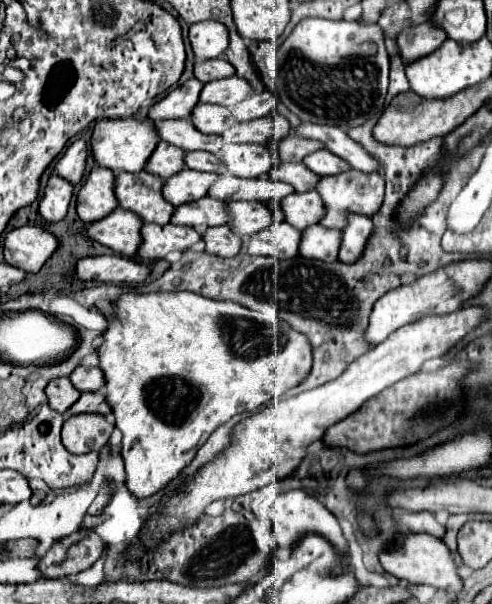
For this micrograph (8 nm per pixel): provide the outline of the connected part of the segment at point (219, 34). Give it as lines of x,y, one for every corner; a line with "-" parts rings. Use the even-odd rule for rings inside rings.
216,20
198,22
190,26
190,44
196,60
220,58
228,48
228,30

